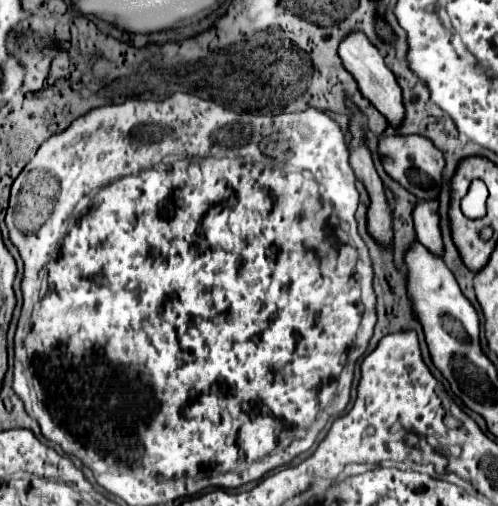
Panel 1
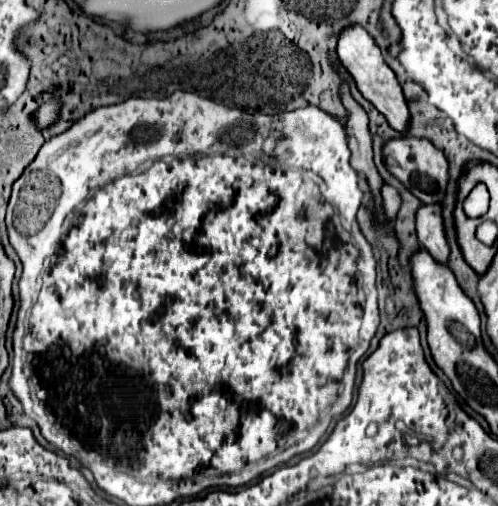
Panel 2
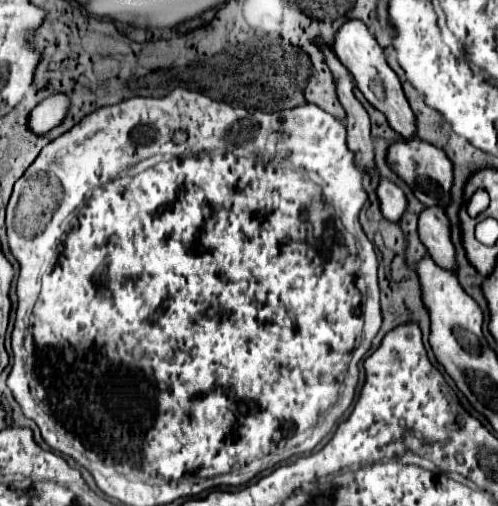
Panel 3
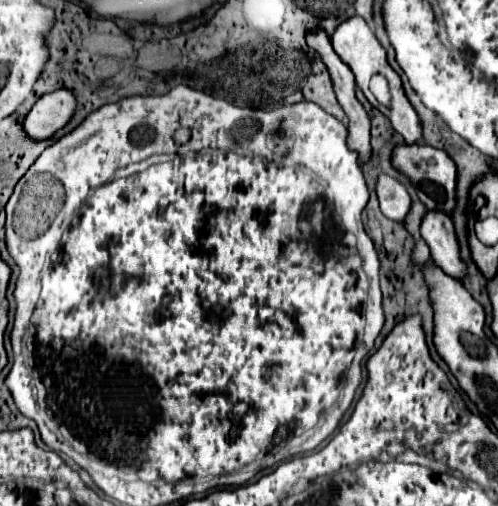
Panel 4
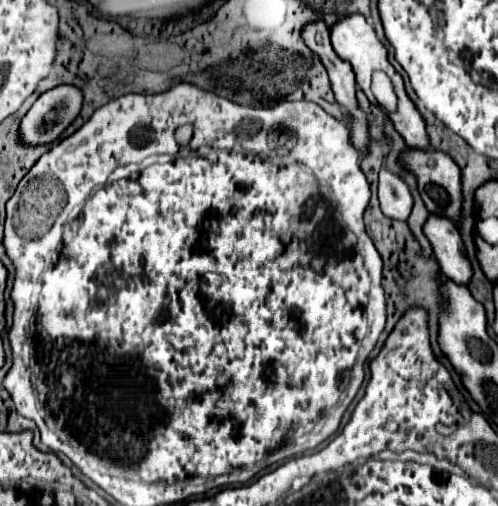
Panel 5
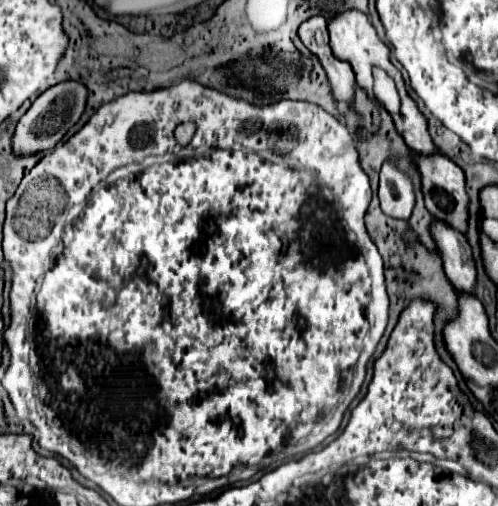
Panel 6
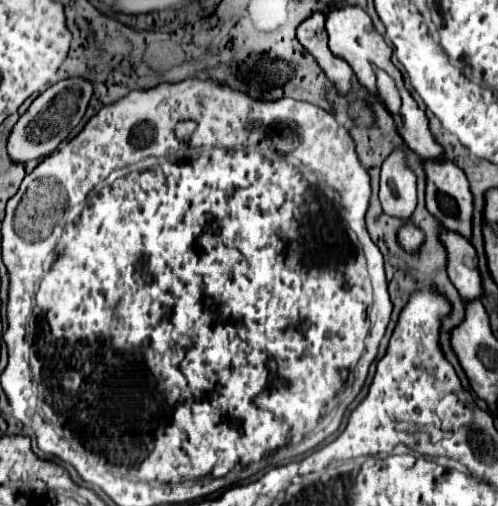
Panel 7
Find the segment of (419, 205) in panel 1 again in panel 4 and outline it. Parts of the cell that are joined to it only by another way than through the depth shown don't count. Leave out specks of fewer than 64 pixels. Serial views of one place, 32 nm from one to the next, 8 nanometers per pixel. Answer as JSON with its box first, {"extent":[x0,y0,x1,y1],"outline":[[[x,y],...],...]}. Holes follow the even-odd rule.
{"extent":[420,210,466,280],"outline":[[[426,210],[422,216],[420,234],[430,248],[434,264],[460,280],[466,274],[466,266],[458,256],[458,242],[450,216],[440,210]]]}

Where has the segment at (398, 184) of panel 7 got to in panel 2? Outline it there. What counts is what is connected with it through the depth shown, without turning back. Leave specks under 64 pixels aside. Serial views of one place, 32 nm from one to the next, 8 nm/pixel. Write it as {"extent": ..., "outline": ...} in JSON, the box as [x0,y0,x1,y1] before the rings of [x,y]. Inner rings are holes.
{"extent":[382,184,400,220],"outline":[[[384,184],[384,186],[382,186],[382,196],[384,196],[384,208],[386,208],[386,212],[388,212],[388,218],[394,220],[398,208],[400,208],[400,194],[398,194],[396,188]]]}

